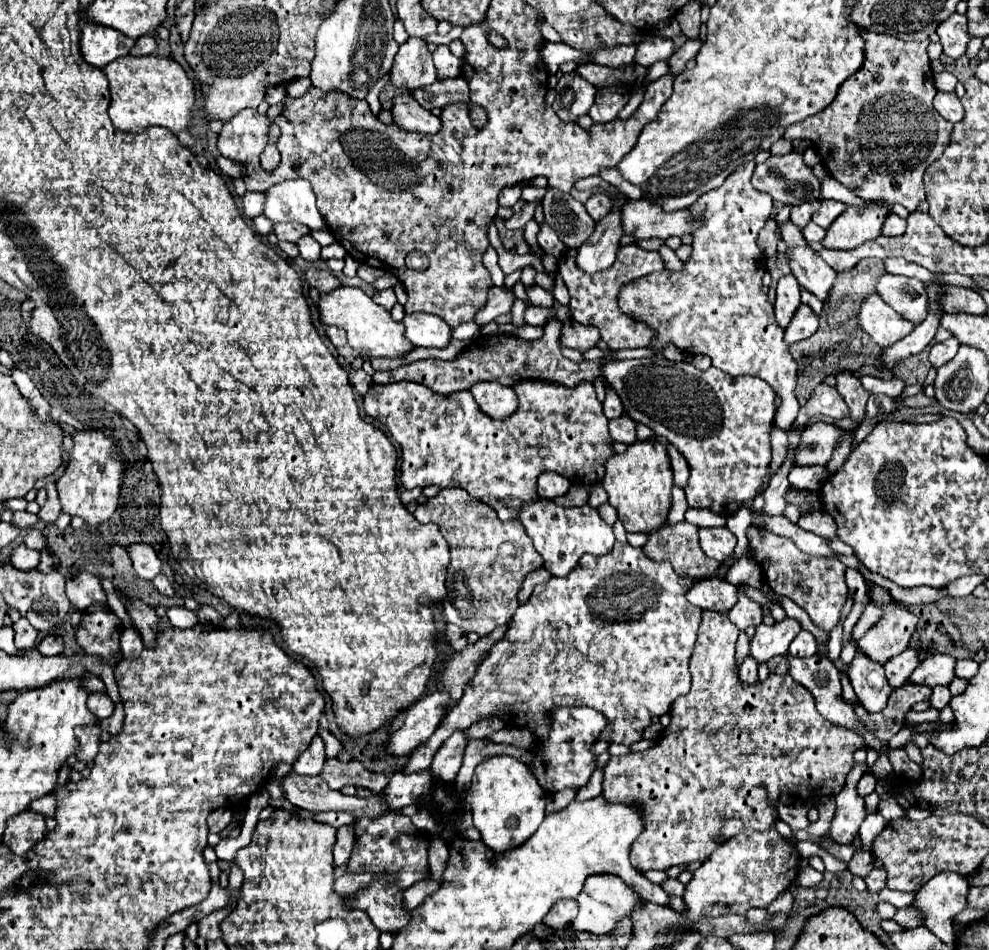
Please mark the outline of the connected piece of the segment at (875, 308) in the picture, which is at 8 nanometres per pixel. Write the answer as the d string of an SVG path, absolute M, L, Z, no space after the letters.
M871 294L863 300L861 310L857 314L857 324L881 348L895 344L903 336L911 334L911 330L915 328L911 320L903 318L893 308L889 308L879 298L879 294Z

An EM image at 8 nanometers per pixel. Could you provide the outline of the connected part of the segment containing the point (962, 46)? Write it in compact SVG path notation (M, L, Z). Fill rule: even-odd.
M951 14L951 18L943 20L937 26L937 34L943 44L943 52L951 58L961 58L967 50L971 34L967 30L967 16L965 14Z

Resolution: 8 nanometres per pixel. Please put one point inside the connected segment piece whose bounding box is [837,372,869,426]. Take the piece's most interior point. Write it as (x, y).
(848, 386)

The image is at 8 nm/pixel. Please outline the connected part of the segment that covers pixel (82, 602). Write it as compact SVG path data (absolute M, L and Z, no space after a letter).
M77 574L67 580L67 596L77 610L87 610L95 602L107 602L107 594L101 586L101 580L91 574Z

